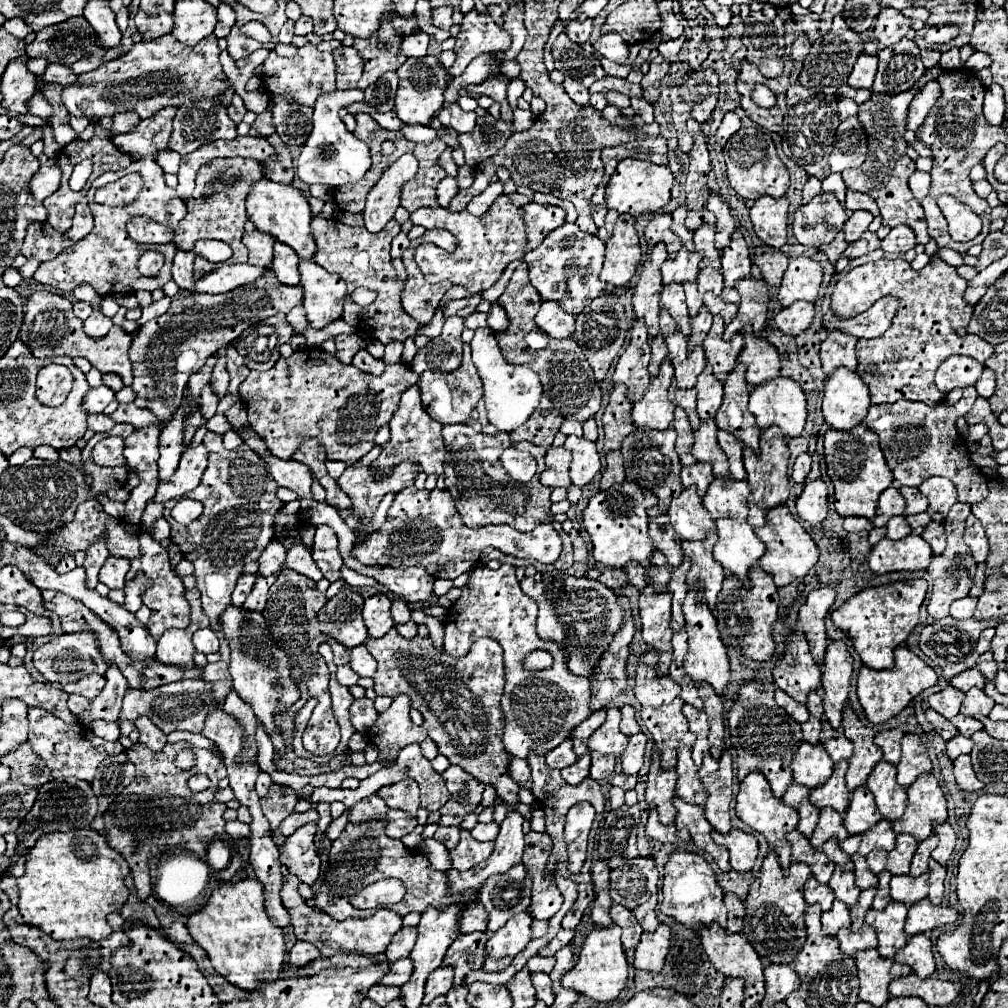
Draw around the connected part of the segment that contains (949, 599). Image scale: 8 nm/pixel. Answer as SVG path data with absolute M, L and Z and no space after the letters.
M955 503L955 505L951 507L951 511L947 513L947 517L945 517L945 521L943 521L945 535L947 535L947 549L945 549L943 555L933 557L933 559L931 559L931 565L927 567L927 573L931 575L931 581L933 581L931 597L929 597L929 601L927 601L927 611L929 611L929 615L935 617L935 619L947 617L947 615L949 615L949 605L951 605L955 599L967 597L967 595L969 595L969 589L971 589L971 585L973 585L975 561L973 561L973 557L971 557L971 551L969 551L967 543L963 541L965 519L967 519L969 513L971 513L971 505Z

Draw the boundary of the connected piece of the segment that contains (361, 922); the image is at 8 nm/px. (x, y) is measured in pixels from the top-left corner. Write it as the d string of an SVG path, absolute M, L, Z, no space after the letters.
M289 873L281 885L281 903L285 905L285 909L291 915L293 933L295 933L297 941L307 941L307 943L315 945L323 957L333 957L335 953L343 953L343 951L345 953L379 955L387 949L387 945L391 943L391 937L403 927L401 917L391 909L379 909L367 919L353 919L351 917L345 921L335 921L327 913L323 913L315 907L309 907L305 903L305 899L299 895L297 887L299 887L299 879L295 879L295 875Z

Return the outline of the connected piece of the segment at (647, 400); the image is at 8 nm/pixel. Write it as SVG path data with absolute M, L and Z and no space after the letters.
M669 359L661 363L659 375L651 379L645 395L633 403L631 417L635 427L649 427L649 429L667 429L673 421L675 403L667 397L667 389L673 379L673 365Z

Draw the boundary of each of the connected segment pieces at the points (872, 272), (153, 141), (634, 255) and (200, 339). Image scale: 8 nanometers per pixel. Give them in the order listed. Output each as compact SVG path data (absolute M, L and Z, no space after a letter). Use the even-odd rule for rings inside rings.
M879 259L879 261L851 269L841 281L837 281L837 285L833 287L833 293L831 293L831 309L837 317L843 317L843 319L849 319L849 317L855 317L855 315L867 311L875 301L879 301L887 295L893 295L901 301L899 311L895 313L895 319L893 319L891 327L885 331L885 335L881 335L877 339L857 341L857 361L859 361L857 375L869 387L873 405L895 403L901 399L921 401L921 403L927 403L929 407L939 405L945 399L945 395L939 393L939 389L935 387L935 371L937 371L939 363L943 363L949 355L955 355L955 353L973 357L981 363L991 357L993 345L989 345L987 341L983 341L977 335L963 335L961 337L955 333L955 329L967 327L971 313L973 313L973 307L967 305L963 299L965 287L967 287L967 281L957 275L957 269L949 267L941 259L931 261L921 271L913 271L911 265L903 259ZM877 289L883 289L883 293L877 295Z
M165 107L157 115L141 121L133 133L115 135L113 143L133 159L157 157L157 153L169 145L175 111L177 107Z
M619 215L613 235L607 239L601 279L611 285L625 285L635 275L639 261L641 247L635 231L635 219L631 215Z
M269 269L255 283L237 287L225 295L193 293L173 297L169 307L171 311L149 321L133 339L129 349L133 365L133 391L139 397L147 397L151 413L161 423L167 423L181 405L189 375L205 365L207 357L215 353L215 347L227 347L247 327L253 327L275 313L289 313L301 303L301 295L301 287L281 285Z

